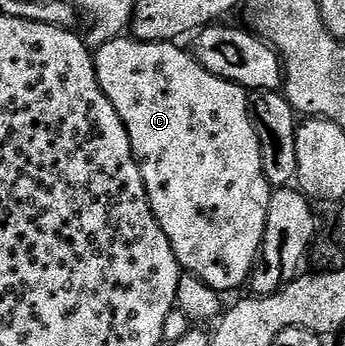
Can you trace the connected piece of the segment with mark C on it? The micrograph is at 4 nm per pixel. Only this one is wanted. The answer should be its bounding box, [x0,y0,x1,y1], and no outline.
[94,38,273,294]

